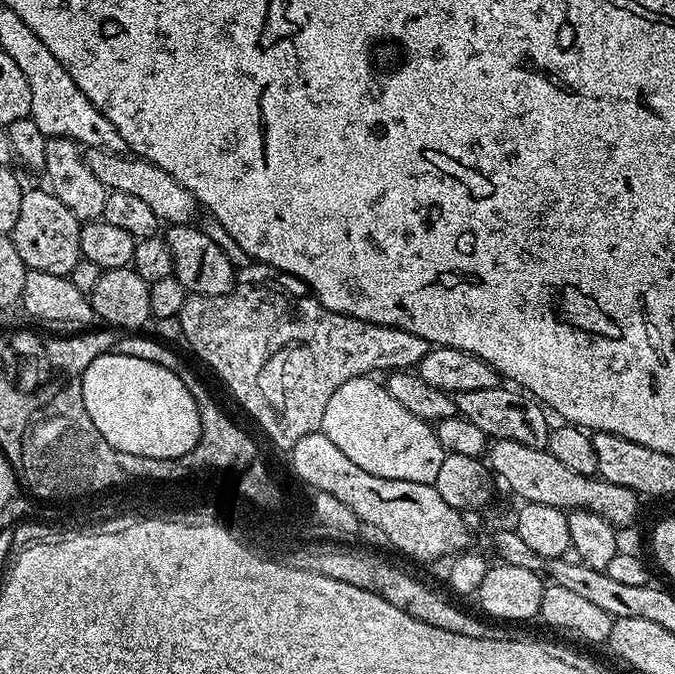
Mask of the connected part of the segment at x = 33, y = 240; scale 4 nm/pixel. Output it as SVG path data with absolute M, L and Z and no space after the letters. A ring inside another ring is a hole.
M43 187L27 189L22 198L22 206L18 206L18 222L14 222L10 233L18 254L22 254L22 262L34 272L58 274L71 277L74 266L81 260L80 226L81 220L53 192Z

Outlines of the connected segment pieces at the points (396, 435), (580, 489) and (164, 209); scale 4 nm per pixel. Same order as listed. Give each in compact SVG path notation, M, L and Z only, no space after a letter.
M359 376L350 382L342 382L334 394L330 394L330 402L326 402L326 408L322 414L320 428L354 462L354 466L362 466L366 474L374 474L378 478L387 480L401 480L402 482L422 482L423 484L434 484L441 469L446 455L444 448L438 442L433 425L427 420L420 420L410 410L405 410L394 398L390 398L387 387L380 384L376 378Z
M492 440L486 453L486 464L497 477L504 479L504 484L521 501L542 506L554 506L565 510L584 508L598 514L613 526L628 524L636 516L637 493L626 486L614 486L596 476L574 474L567 466L562 466L554 454L543 448L522 446L520 442Z
M90 148L84 152L86 166L94 173L94 178L110 190L135 194L154 210L156 217L165 225L192 224L197 219L198 205L190 190L178 186L170 174L166 174L156 164L151 164L143 156L111 152L105 148Z

